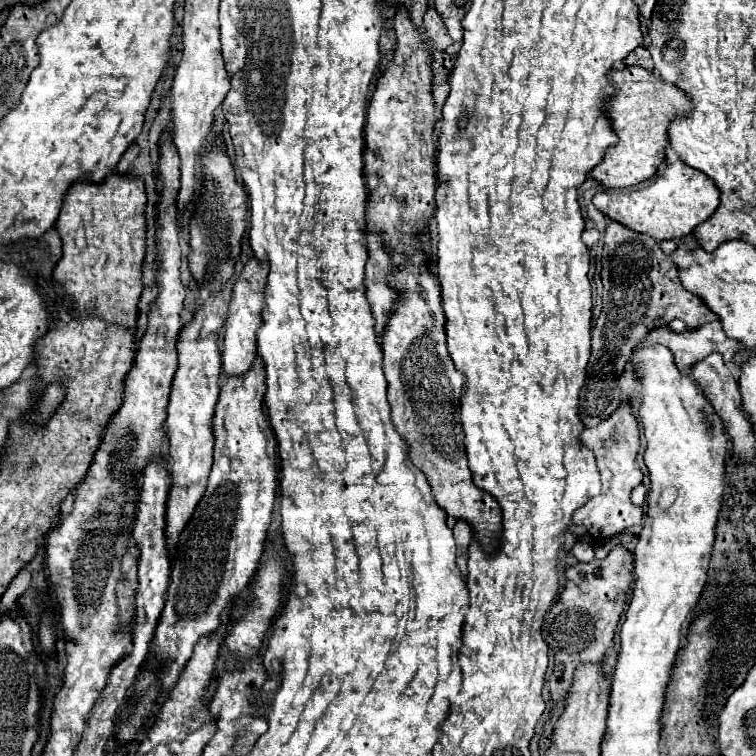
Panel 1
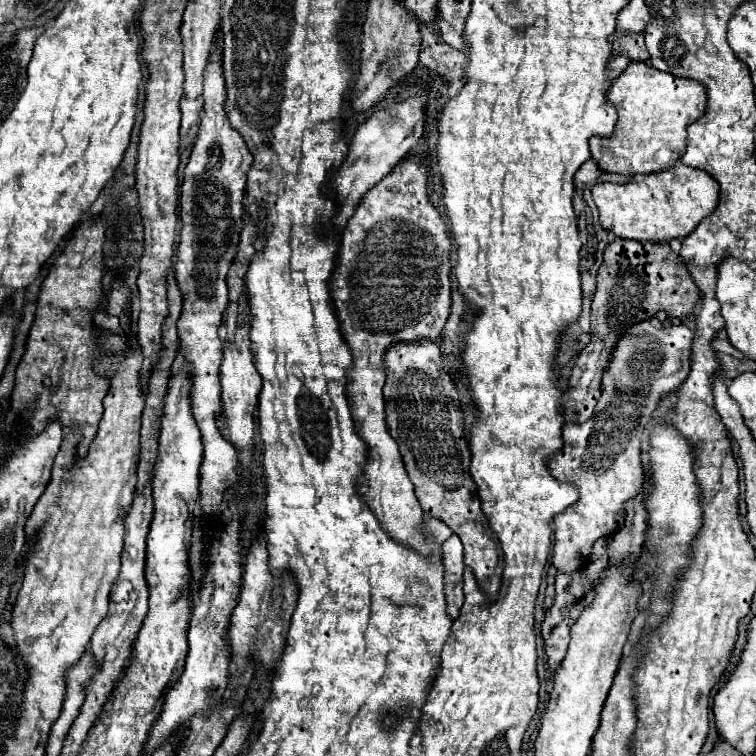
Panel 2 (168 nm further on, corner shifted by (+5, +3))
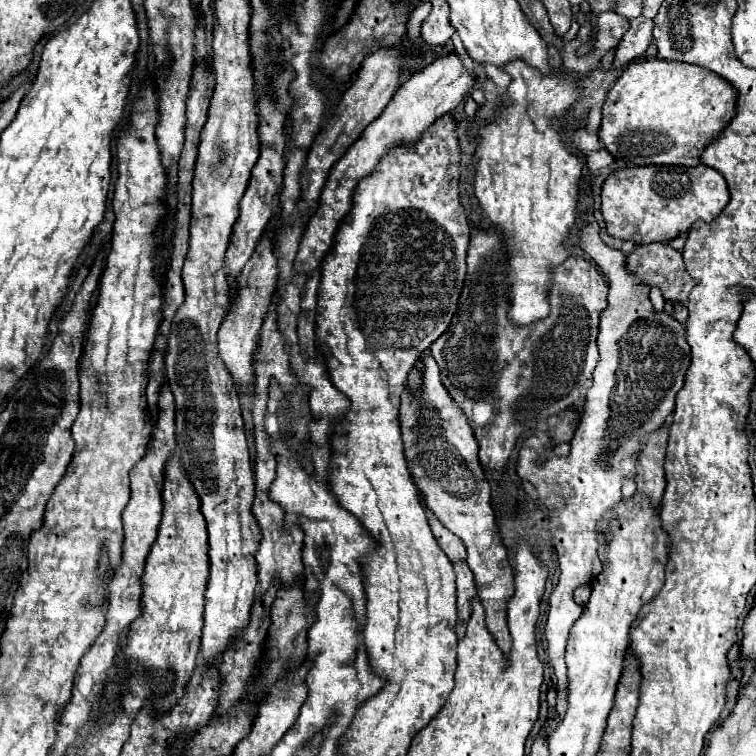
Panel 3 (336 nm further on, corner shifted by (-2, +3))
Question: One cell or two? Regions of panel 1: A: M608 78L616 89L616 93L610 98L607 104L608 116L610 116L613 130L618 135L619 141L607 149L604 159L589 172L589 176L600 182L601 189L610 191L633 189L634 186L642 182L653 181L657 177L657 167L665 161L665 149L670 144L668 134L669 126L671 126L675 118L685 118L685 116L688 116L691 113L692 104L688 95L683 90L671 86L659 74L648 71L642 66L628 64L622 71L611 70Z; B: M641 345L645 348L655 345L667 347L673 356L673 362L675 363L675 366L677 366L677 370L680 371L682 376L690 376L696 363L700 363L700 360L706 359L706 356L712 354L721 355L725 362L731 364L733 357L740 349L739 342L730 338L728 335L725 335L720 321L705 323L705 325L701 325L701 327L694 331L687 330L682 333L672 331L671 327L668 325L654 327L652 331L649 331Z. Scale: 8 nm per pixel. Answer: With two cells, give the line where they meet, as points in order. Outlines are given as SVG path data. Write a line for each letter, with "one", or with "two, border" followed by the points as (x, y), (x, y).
A: one
B: one

